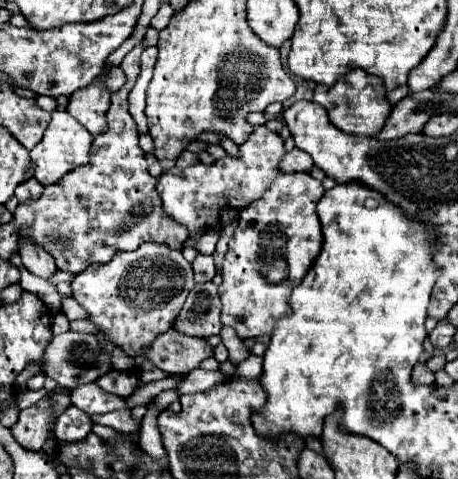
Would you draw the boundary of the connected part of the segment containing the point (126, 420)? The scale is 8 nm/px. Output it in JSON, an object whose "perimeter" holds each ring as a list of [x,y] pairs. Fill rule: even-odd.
{"perimeter":[[[110,411],[106,415],[92,415],[92,421],[112,427],[118,433],[136,433],[140,427],[140,423],[132,419],[130,411]]]}

